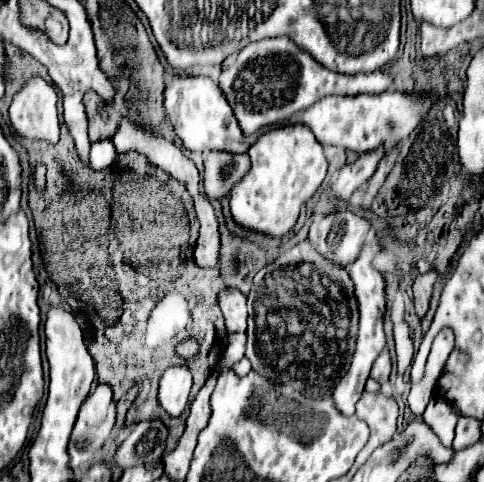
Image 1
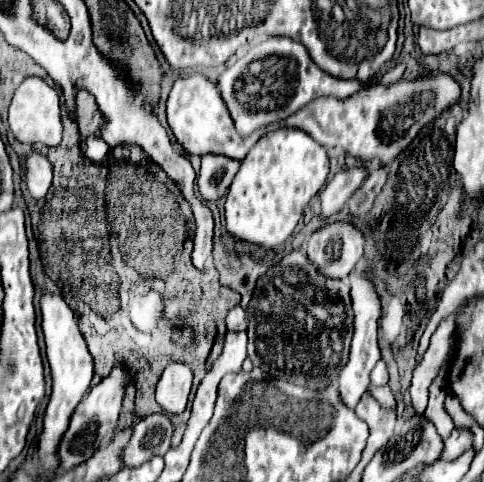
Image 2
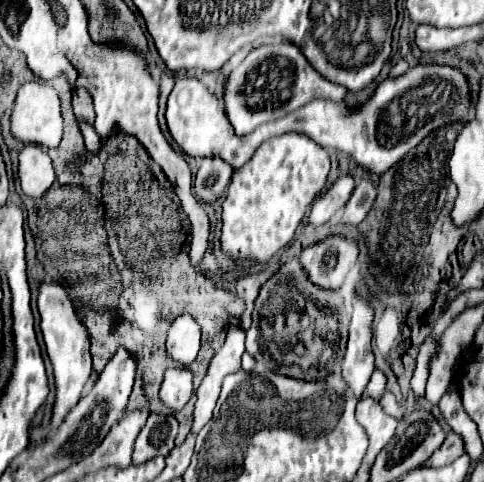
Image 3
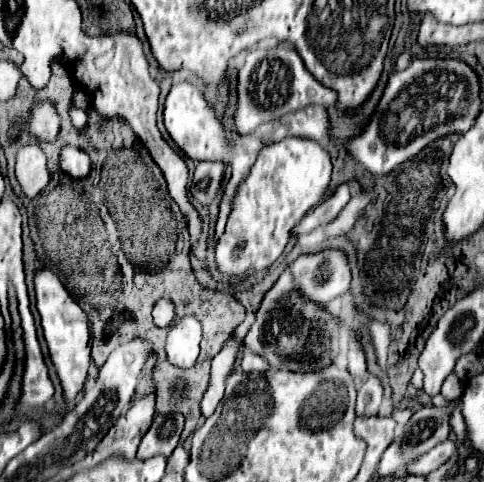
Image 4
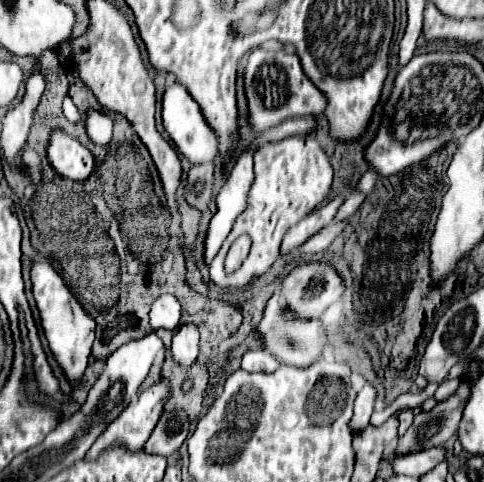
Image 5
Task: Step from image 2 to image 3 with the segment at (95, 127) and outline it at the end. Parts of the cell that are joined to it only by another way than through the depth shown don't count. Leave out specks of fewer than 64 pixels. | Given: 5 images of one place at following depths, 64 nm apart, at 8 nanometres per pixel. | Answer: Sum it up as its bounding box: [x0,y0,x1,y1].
[72,92,96,126]

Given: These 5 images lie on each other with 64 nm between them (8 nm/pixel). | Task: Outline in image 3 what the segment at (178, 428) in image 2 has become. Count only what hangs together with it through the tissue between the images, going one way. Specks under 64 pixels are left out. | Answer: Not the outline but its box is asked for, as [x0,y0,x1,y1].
[174,398,194,444]

